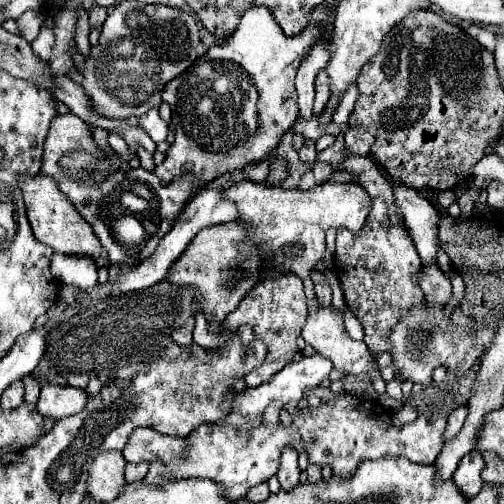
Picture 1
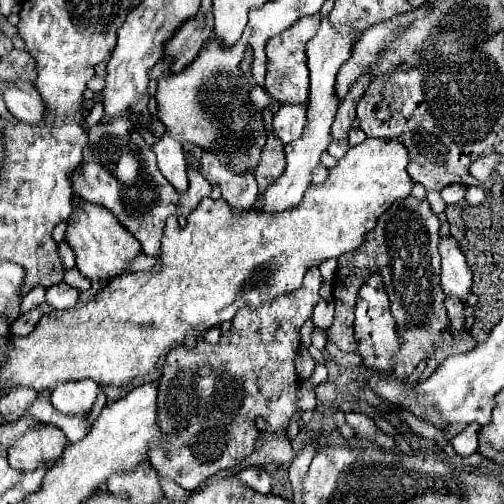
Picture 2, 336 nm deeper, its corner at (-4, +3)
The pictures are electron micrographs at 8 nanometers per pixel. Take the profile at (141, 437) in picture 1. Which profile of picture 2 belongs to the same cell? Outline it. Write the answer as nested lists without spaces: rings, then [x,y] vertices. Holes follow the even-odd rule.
[[[312,267],[312,269],[304,275],[304,283],[302,283],[300,289],[296,289],[296,291],[292,291],[292,293],[284,293],[284,295],[272,299],[272,301],[266,301],[266,303],[260,305],[260,307],[244,307],[244,309],[240,309],[240,311],[234,315],[234,319],[232,319],[232,329],[230,329],[228,333],[224,333],[224,335],[220,337],[218,343],[212,345],[212,343],[206,343],[206,341],[198,341],[196,347],[192,347],[192,349],[180,345],[180,347],[174,347],[174,349],[168,353],[166,363],[164,363],[164,373],[162,373],[162,377],[160,377],[160,383],[158,383],[158,413],[156,413],[156,415],[158,415],[158,423],[160,423],[160,425],[158,425],[158,427],[160,427],[160,439],[158,439],[156,443],[152,443],[152,447],[148,449],[148,461],[150,461],[150,465],[152,465],[162,477],[168,477],[168,479],[176,481],[176,483],[178,483],[180,487],[184,487],[186,491],[196,491],[208,477],[216,475],[216,473],[222,471],[222,469],[230,469],[230,467],[234,467],[234,465],[240,465],[246,457],[252,455],[254,443],[256,443],[256,437],[258,437],[258,429],[256,429],[256,419],[258,419],[258,417],[262,417],[262,419],[268,421],[268,429],[266,429],[266,431],[270,431],[270,433],[286,433],[288,419],[292,417],[292,413],[294,413],[294,409],[296,409],[296,391],[298,391],[298,385],[300,385],[300,381],[298,381],[298,377],[296,377],[296,371],[294,371],[294,355],[296,355],[296,349],[298,349],[298,345],[300,345],[300,327],[304,325],[306,319],[312,317],[312,309],[314,309],[314,305],[316,305],[318,299],[320,299],[320,295],[318,295],[320,285],[322,285],[322,275],[320,275],[318,267]]]

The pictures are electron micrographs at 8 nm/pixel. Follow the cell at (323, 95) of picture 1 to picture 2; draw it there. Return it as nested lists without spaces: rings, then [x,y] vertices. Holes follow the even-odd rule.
[[[310,15],[304,19],[298,19],[288,31],[282,31],[280,35],[272,37],[266,43],[266,55],[268,55],[268,73],[266,73],[266,85],[264,89],[280,103],[308,103],[308,89],[310,89],[310,73],[306,67],[306,53],[304,45],[308,39],[312,39],[312,33],[316,33],[316,27],[320,25],[320,15]]]

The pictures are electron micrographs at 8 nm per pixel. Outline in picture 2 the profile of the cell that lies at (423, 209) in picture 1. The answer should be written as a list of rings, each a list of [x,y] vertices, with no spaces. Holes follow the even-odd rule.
[[[440,237],[438,251],[442,257],[442,291],[446,295],[456,295],[458,299],[464,299],[464,295],[470,293],[472,271],[466,263],[464,253],[458,247],[458,241],[454,237]]]

